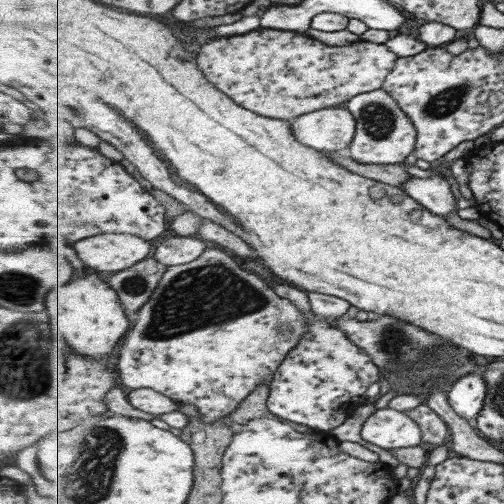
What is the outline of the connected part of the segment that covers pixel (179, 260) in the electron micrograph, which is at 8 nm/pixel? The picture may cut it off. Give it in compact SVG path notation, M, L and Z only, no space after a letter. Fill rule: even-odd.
M167 235L157 242L155 259L168 268L197 260L207 250L207 244L199 236Z

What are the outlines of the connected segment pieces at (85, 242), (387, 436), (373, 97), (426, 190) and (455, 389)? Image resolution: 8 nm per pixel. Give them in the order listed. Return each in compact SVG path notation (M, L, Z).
M107 234L80 240L71 248L77 252L77 258L85 260L85 264L95 272L115 274L152 256L154 246L151 243L140 236Z
M385 408L372 413L362 424L363 440L386 450L419 446L423 440L421 425L407 413Z
M379 88L354 96L346 105L358 120L358 131L350 147L351 159L365 165L402 165L416 151L418 129L387 90Z
M435 175L431 178L417 178L411 176L411 180L405 182L403 188L412 198L435 214L447 216L458 210L457 198L445 177Z
M469 373L458 379L449 390L450 406L465 419L477 419L487 398L487 379L483 373Z

